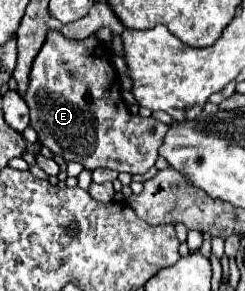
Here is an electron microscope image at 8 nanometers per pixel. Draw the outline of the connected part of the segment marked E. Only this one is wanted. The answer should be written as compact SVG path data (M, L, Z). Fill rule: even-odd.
M50 31L46 37L46 43L42 45L40 53L36 55L30 71L28 89L24 95L24 101L30 109L30 127L38 133L38 141L48 147L54 155L62 155L64 161L76 161L84 169L94 171L98 167L114 169L114 171L126 171L130 175L134 173L146 173L150 167L154 167L158 157L158 147L162 145L162 139L168 131L168 125L152 119L152 117L136 117L128 111L120 97L120 83L116 77L114 67L110 65L106 47L100 39L90 35L84 41L72 41L66 39L62 33ZM86 73L96 75L92 77L96 83L82 83L86 81Z

